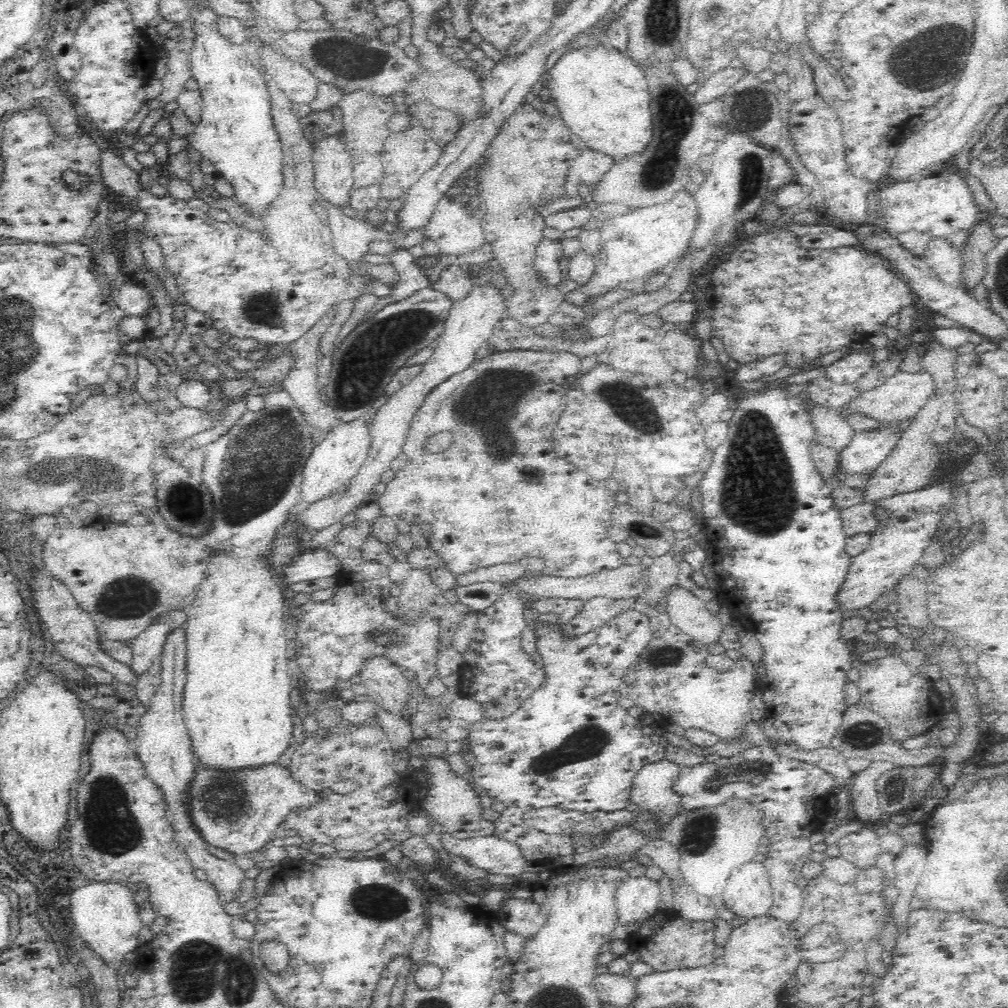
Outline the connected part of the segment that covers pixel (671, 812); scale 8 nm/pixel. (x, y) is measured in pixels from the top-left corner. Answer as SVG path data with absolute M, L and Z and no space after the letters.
M662 759L656 764L646 764L634 776L634 788L630 799L635 807L656 811L654 823L668 824L674 818L679 796L674 794L672 783L678 776L680 766L670 759Z

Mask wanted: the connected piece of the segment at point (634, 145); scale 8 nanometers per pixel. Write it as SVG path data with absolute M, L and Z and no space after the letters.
M594 46L594 50L588 52L564 52L556 58L544 82L566 128L578 136L578 140L584 140L588 151L610 156L614 164L646 152L652 140L652 102L638 66L624 60L622 54L602 46Z

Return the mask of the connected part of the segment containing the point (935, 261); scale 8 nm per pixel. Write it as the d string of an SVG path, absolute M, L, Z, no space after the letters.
M931 239L925 256L930 267L944 284L959 288L963 285L963 252L947 240Z

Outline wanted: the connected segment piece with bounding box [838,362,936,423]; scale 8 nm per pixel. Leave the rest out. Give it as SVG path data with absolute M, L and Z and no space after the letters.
M917 362L901 368L894 376L891 376L876 388L864 391L851 404L845 405L838 410L839 414L846 417L851 412L860 413L864 416L871 417L878 422L902 420L905 417L915 417L930 400L935 398L936 383L934 377L926 369L921 368Z

